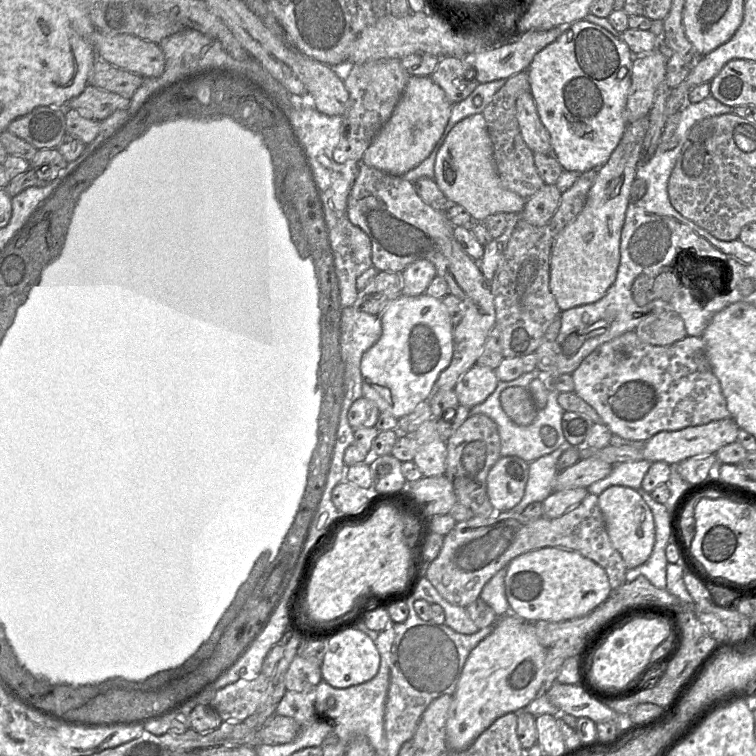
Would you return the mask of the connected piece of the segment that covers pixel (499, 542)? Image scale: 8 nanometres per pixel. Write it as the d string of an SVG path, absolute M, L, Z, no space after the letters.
M589 494L575 507L560 517L548 519L541 516L538 519L528 519L522 513L513 511L497 512L489 517L478 517L457 522L454 528L444 536L442 548L438 556L428 565L425 577L435 587L438 593L449 603L466 608L480 597L485 584L515 557L544 547L564 547L579 552L584 557L600 565L607 573L612 589L626 582L627 567L620 553L613 547L603 514L599 507L598 496Z

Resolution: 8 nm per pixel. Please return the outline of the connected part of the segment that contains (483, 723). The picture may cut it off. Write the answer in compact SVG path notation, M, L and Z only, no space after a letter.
M512 612L497 617L493 631L470 652L452 695L446 722L446 741L449 748L454 751L465 750L496 719L507 713L523 711L544 690L546 652L547 648L539 643L535 635L534 622L525 621Z

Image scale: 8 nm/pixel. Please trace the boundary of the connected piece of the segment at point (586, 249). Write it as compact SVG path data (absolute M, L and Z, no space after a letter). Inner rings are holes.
M647 116L628 123L622 139L609 160L597 170L597 176L588 192L582 211L573 221L564 227L553 243L550 257L550 290L560 311L595 303L605 296L617 277L621 259L621 232L630 202L632 184L636 179L636 170L642 161L643 142L648 126L649 121Z

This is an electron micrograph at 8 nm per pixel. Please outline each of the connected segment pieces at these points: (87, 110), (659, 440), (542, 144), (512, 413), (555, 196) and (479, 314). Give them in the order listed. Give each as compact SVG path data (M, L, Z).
M89 84L81 94L74 97L66 104L66 109L75 109L90 119L102 121L117 110L127 110L130 103L130 98Z
M731 418L713 420L709 423L688 426L680 430L661 431L648 439L643 447L643 460L651 463L664 461L670 465L678 463L695 456L716 454L723 446L738 441L740 428Z
M530 91L518 96L516 118L524 142L534 153L552 154L549 132L542 124Z
M509 387L500 394L500 403L509 419L518 426L530 425L538 409L529 390L525 387Z
M544 184L533 196L526 200L521 218L528 223L545 226L557 211L562 193L555 185Z
M363 162L348 197L348 218L363 230L371 240L372 263L379 272L401 273L408 265L419 260L428 260L436 268L437 276L443 277L449 286L449 294L458 297L463 306L463 317L453 331L453 356L449 366L440 374L434 391L454 389L461 377L476 364L489 332L496 322L494 296L491 284L485 279L479 263L472 259L454 236L454 228L445 211L425 203L413 183L401 176L394 176Z

